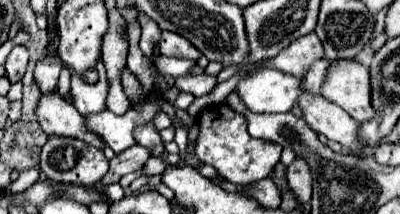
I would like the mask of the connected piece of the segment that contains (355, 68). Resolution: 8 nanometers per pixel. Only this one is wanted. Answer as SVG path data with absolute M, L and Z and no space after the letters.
M338 60L332 64L322 86L322 96L346 110L358 124L376 116L370 98L368 68L356 60Z

